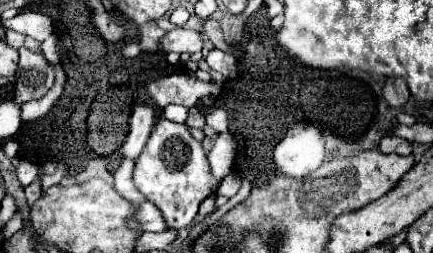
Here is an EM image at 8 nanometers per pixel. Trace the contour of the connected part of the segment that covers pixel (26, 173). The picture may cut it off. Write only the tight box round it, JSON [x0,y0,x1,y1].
[17,161,37,187]

